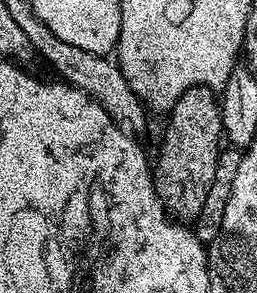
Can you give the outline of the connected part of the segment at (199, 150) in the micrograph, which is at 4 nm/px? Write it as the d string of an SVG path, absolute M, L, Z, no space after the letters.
M191 86L167 111L168 127L164 130L164 139L160 142L160 155L154 158L152 183L160 203L175 221L181 224L195 223L198 212L202 212L202 204L206 204L206 196L210 196L210 184L214 184L216 162L220 159L222 149L222 120L217 95L208 86Z

